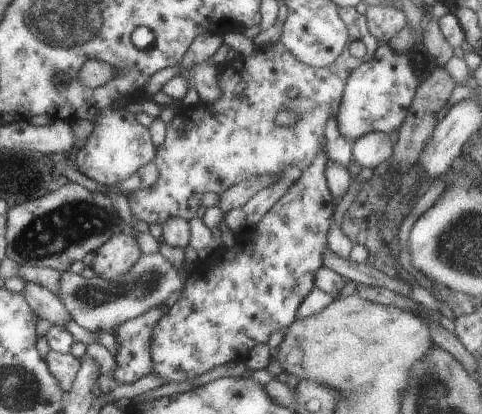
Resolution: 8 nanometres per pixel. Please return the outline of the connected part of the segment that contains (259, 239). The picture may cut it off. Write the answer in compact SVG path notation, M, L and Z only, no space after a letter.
M326 145L321 148L321 151L316 154L315 159L310 163L308 168L303 170L303 173L297 178L297 181L269 208L269 211L255 224L255 227L244 234L236 237L235 244L230 251L227 252L225 260L218 260L214 266L204 266L204 270L196 270L192 272L185 281L185 287L181 290L179 300L169 308L168 314L165 314L154 327L152 335L152 344L150 347L151 357L153 360L152 373L159 374L168 382L178 382L187 378L194 378L202 373L214 368L215 366L226 364L226 362L246 361L250 354L250 350L254 346L266 344L270 334L276 330L285 330L289 324L292 324L297 319L297 310L300 304L303 303L304 297L315 287L314 274L316 269L323 266L323 250L328 247L327 232L332 214L334 214L333 194L329 189L327 178L325 177L325 168L329 159Z

